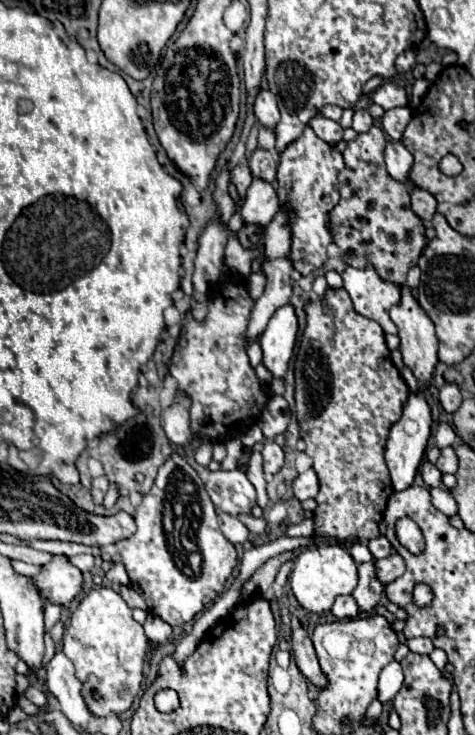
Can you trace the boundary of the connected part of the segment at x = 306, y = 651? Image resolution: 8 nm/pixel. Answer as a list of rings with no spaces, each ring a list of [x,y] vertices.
[[[304,627],[290,629],[290,643],[292,643],[294,659],[296,659],[298,669],[302,671],[302,675],[308,677],[318,689],[326,687],[326,677],[320,671],[318,657],[314,653],[314,647],[312,647],[312,641],[310,641],[308,631]]]

